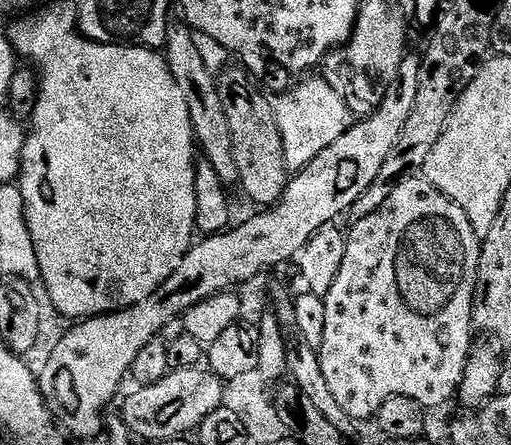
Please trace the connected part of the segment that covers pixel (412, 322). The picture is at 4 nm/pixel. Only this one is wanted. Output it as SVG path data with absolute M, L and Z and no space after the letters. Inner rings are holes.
M420 175L406 179L401 185L394 187L394 195L390 195L390 199L386 199L386 203L382 203L382 207L378 207L374 215L366 215L366 219L355 222L351 227L353 229L347 230L346 233L346 255L342 255L342 271L338 271L334 287L330 287L330 291L323 297L326 303L326 327L322 347L318 350L323 378L326 379L335 402L356 423L361 423L367 417L368 420L375 418L382 403L386 403L386 399L391 397L414 399L424 406L425 410L432 411L459 394L468 359L474 352L472 304L476 290L481 238L477 237L474 229L470 227L470 219L466 219L462 209Z

